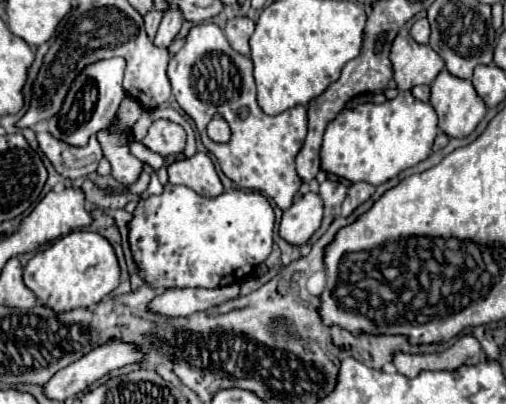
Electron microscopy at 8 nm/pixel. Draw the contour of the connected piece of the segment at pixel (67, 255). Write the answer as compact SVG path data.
M73 230L57 238L49 248L37 252L25 266L23 280L27 288L55 312L89 308L119 286L119 262L107 238L91 230Z

